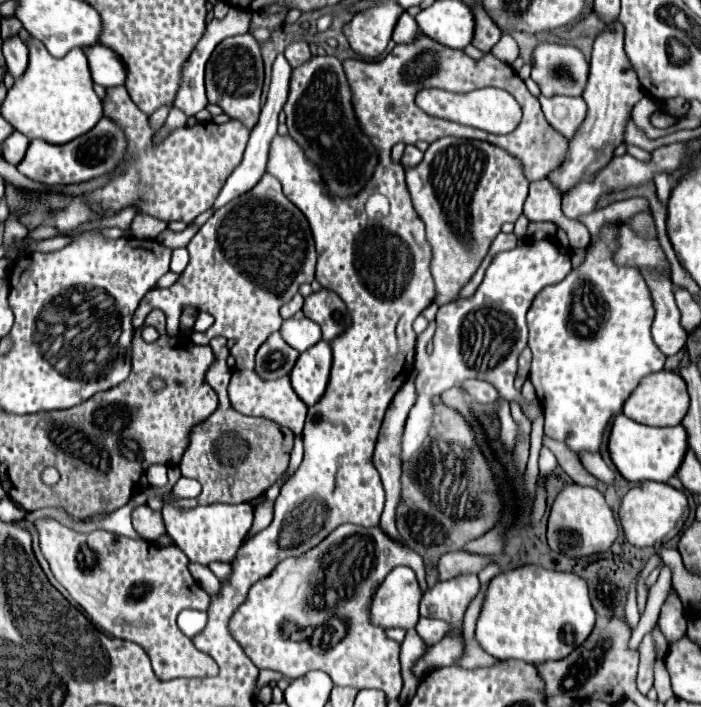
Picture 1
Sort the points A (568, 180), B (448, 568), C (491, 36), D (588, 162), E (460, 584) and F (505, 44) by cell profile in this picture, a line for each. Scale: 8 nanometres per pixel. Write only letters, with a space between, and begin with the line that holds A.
A D
B
C
E
F

